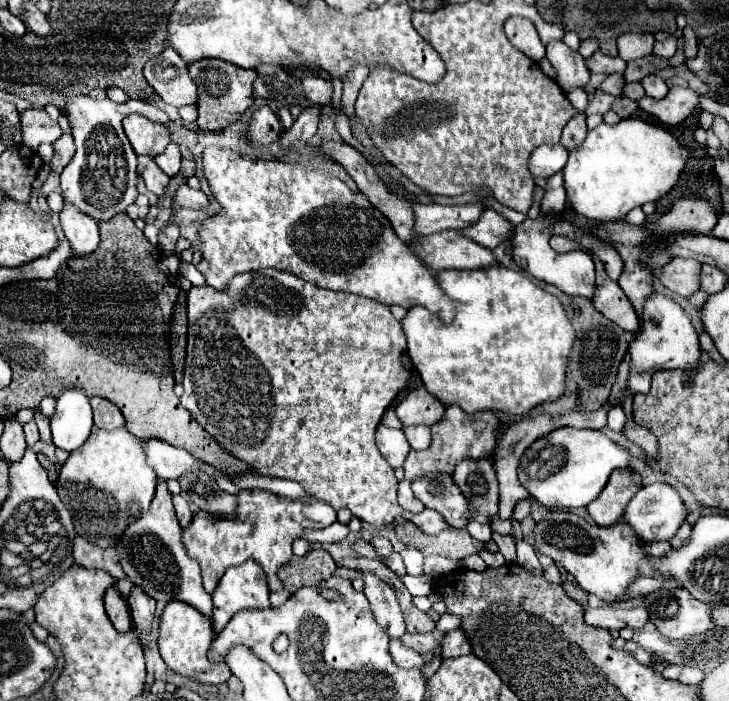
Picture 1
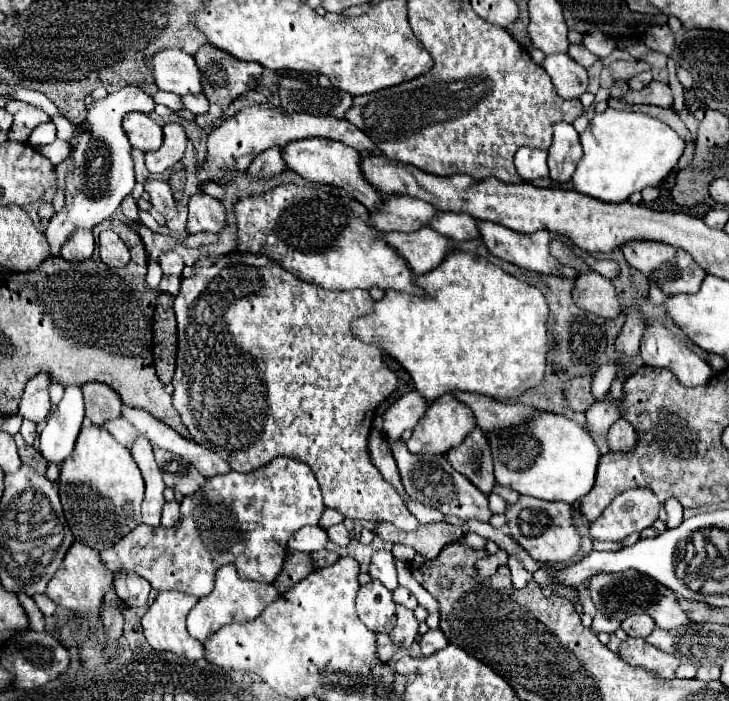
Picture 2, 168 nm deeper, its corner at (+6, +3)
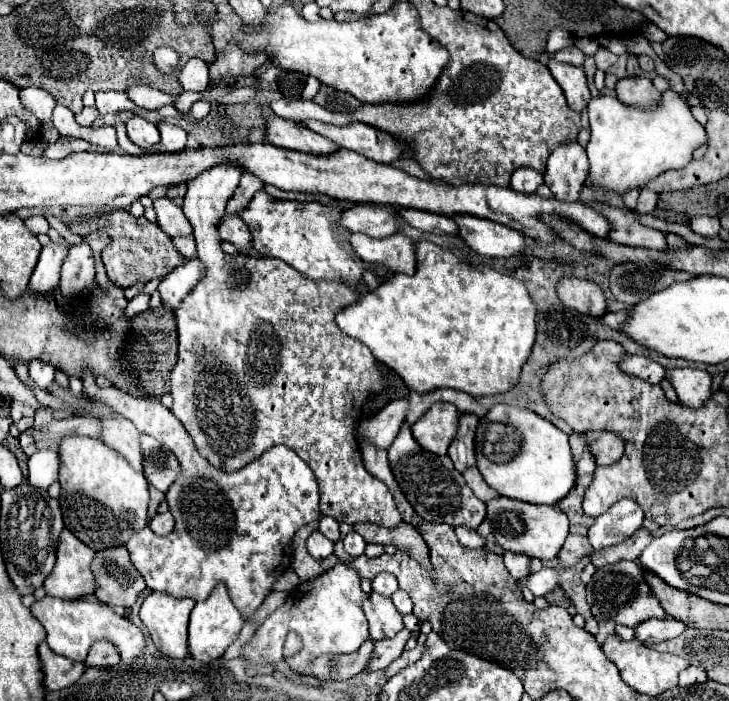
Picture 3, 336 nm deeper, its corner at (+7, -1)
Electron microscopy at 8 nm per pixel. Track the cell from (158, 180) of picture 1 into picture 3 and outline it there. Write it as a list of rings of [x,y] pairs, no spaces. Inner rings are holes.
[[[166,196],[154,200],[154,210],[158,214],[158,226],[168,236],[192,236],[192,226],[188,224],[188,218],[184,216],[182,208],[174,206]]]

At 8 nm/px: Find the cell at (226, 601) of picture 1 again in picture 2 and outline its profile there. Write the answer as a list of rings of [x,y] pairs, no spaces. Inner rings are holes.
[[[225,564],[217,570],[213,592],[209,596],[201,598],[195,604],[193,612],[189,612],[187,630],[191,632],[193,638],[197,638],[199,642],[205,642],[213,632],[217,632],[225,624],[255,620],[273,600],[277,600],[277,596],[279,596],[279,592],[273,584],[261,584],[261,582],[241,578],[233,564]]]

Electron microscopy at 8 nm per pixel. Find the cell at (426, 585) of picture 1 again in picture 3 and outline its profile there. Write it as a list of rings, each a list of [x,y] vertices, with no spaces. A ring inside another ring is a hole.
[[[382,572],[382,574],[378,574],[378,576],[372,580],[372,592],[378,592],[378,594],[390,598],[396,590],[398,590],[398,582],[396,582],[396,578],[394,578],[392,574],[388,574],[388,572]]]

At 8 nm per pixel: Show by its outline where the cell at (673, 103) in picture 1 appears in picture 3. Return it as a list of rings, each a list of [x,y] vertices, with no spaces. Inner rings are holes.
[[[626,76],[626,78],[618,80],[616,96],[624,104],[652,106],[654,102],[658,102],[660,92],[654,88],[652,80],[648,80],[644,76]]]

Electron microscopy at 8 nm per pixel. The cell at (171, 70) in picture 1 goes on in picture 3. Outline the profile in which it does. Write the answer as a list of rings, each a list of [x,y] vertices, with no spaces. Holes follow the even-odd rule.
[[[190,58],[180,76],[178,76],[180,84],[184,90],[192,90],[192,92],[202,92],[208,88],[210,84],[210,72],[208,72],[208,64],[200,58]]]

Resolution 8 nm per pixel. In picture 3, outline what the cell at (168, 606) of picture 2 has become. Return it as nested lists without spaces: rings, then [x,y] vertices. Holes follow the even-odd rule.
[[[162,592],[146,596],[140,618],[148,628],[156,648],[172,658],[188,654],[188,616],[194,608],[192,598],[174,598]]]

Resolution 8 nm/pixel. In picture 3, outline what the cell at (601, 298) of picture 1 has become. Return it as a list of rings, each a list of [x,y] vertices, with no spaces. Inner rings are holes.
[[[564,276],[558,284],[558,298],[572,310],[590,314],[594,318],[602,318],[606,312],[606,300],[600,290],[600,286],[592,280],[580,280],[580,278],[568,278]]]

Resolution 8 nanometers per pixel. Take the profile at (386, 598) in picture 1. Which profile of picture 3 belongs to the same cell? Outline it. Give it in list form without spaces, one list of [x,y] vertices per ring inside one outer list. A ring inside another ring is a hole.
[[[374,592],[368,594],[368,598],[364,600],[364,614],[370,624],[372,640],[392,638],[404,628],[400,612],[394,608],[392,600],[386,596],[378,596]]]

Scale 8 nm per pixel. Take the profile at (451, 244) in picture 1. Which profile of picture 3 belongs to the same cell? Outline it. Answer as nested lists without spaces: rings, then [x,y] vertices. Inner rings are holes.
[[[350,234],[350,244],[354,252],[370,266],[384,266],[390,272],[414,274],[416,256],[414,242],[404,234],[394,234],[388,238],[368,238],[366,234]]]

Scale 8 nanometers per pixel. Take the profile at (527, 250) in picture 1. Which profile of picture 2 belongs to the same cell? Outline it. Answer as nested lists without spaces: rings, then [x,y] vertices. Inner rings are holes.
[[[481,224],[481,238],[485,242],[485,246],[489,248],[489,252],[493,252],[493,256],[497,258],[503,258],[519,268],[525,268],[525,270],[533,270],[533,272],[539,272],[539,274],[549,274],[549,276],[561,276],[561,278],[575,278],[577,272],[575,268],[571,266],[565,266],[561,262],[557,262],[549,250],[547,250],[547,244],[551,240],[551,232],[549,230],[543,230],[543,232],[535,232],[535,234],[519,234],[519,232],[509,232],[509,228],[501,228],[497,224]]]

